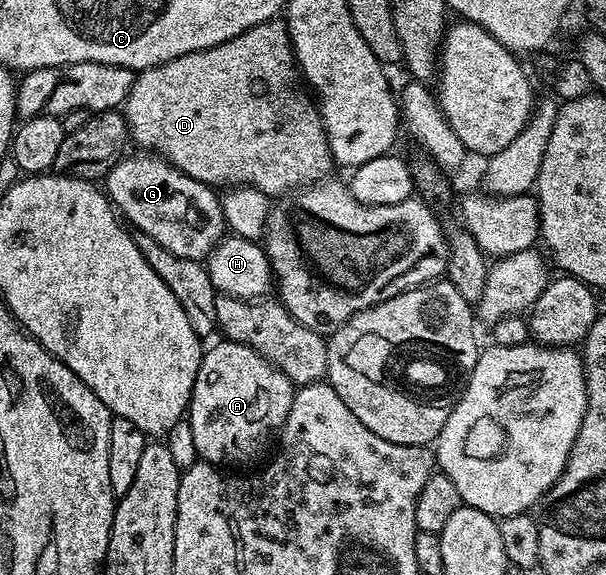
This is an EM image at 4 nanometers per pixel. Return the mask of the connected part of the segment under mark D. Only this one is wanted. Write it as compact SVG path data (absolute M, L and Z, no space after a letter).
M274 18L263 22L259 26L251 26L251 30L247 30L243 34L239 34L235 38L231 38L227 42L223 42L219 46L214 48L208 48L207 50L199 50L198 52L192 52L191 54L183 54L179 58L171 58L171 62L163 62L159 66L151 66L150 68L140 69L134 75L133 85L131 90L127 94L123 105L123 111L125 113L125 121L129 127L129 134L134 145L138 144L138 149L148 150L150 153L156 154L161 157L162 160L167 160L169 163L173 164L176 168L179 169L183 174L187 174L191 178L195 178L199 182L210 186L218 186L217 184L225 184L221 186L252 186L260 190L260 192L265 192L269 195L270 198L280 197L286 192L292 192L294 188L304 188L306 184L316 184L318 180L324 180L330 175L329 172L335 168L335 163L333 161L333 155L329 149L329 136L325 133L325 125L321 122L321 114L318 108L318 105L314 103L311 99L310 93L306 91L303 87L303 77L297 66L297 59L293 56L293 47L289 44L289 30L285 27L285 21L281 18Z

